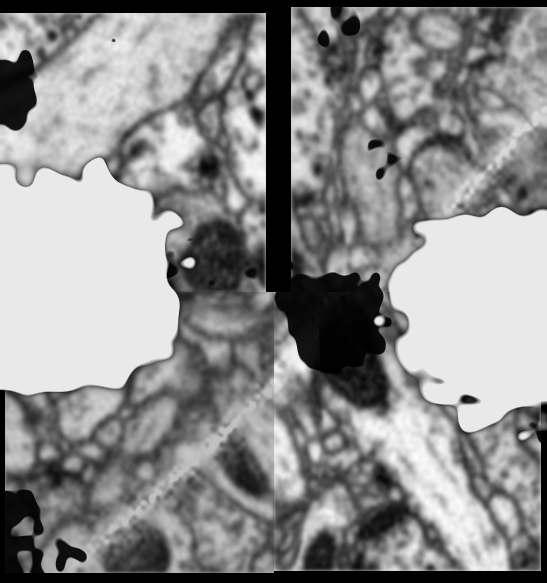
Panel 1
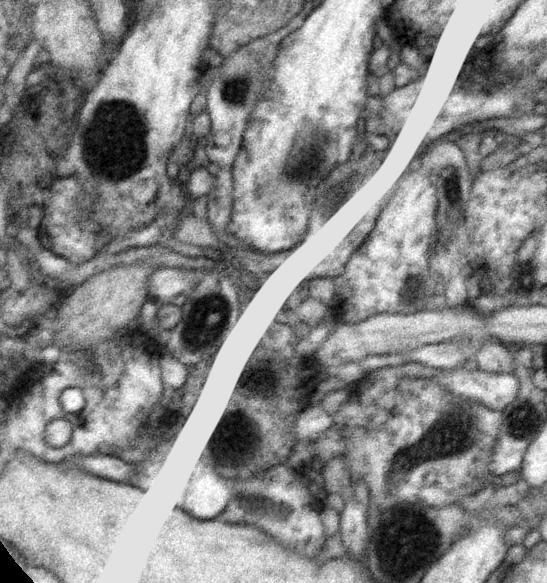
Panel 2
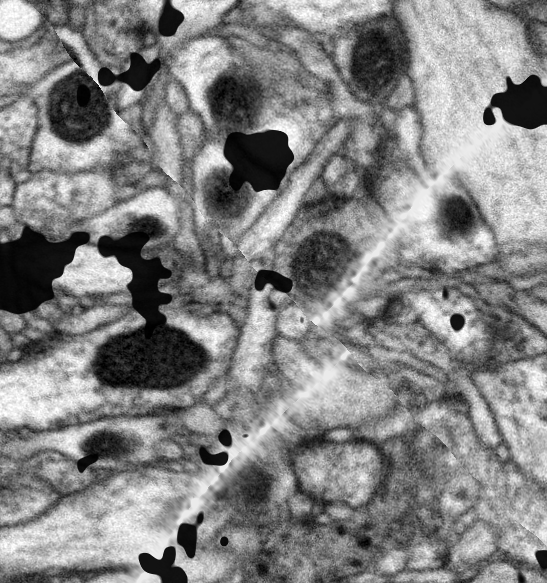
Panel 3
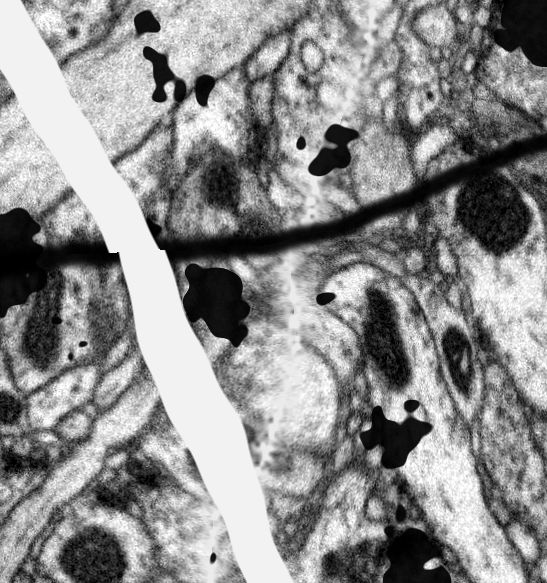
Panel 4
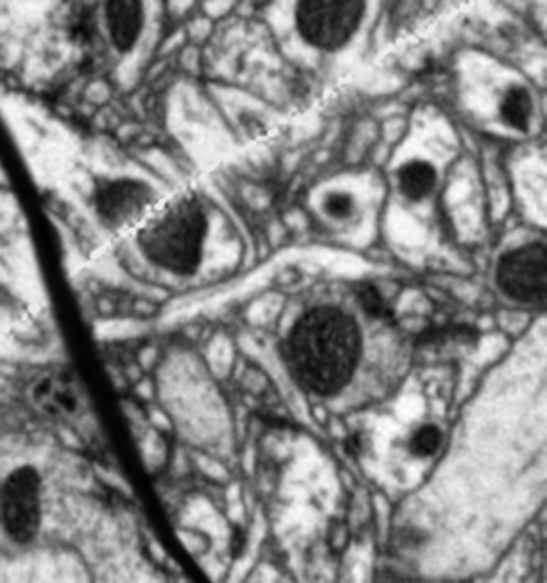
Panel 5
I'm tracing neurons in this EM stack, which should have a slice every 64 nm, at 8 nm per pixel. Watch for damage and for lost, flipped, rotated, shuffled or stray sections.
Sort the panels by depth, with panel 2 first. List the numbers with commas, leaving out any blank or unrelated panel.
2, 4, 1, 5, 3

